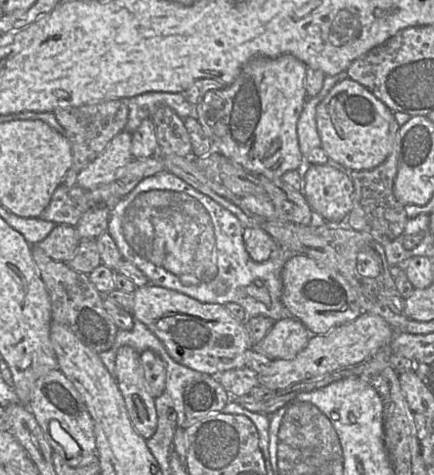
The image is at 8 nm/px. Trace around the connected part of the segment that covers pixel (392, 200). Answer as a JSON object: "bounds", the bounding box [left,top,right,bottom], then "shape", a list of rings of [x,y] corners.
{"bounds":[327,111,409,246],"shape":[[[392,111],[391,114],[392,119],[390,128],[392,134],[392,147],[388,157],[382,164],[371,170],[355,171],[332,160],[327,162],[327,165],[348,175],[353,182],[353,207],[344,224],[357,231],[370,234],[383,246],[403,234],[405,225],[409,219],[404,205],[402,205],[394,195],[394,181],[398,171],[396,135],[401,126],[399,126],[394,119],[394,113]]]}

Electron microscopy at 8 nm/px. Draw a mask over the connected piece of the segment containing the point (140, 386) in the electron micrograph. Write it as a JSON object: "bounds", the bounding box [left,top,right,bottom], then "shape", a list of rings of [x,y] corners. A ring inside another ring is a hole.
{"bounds":[114,346,157,439],"shape":[[[130,346],[117,350],[114,377],[135,430],[145,439],[157,428],[155,398],[148,392],[139,353]]]}

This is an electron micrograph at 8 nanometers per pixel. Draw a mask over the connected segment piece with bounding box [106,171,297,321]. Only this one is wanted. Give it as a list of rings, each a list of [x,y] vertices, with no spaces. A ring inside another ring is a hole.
[[[163,171],[152,176],[148,176],[142,179],[126,196],[124,196],[112,209],[109,216],[107,232],[111,235],[115,241],[119,252],[121,253],[122,259],[125,259],[134,264],[140,271],[147,277],[149,283],[156,286],[176,290],[182,294],[185,294],[191,298],[194,298],[203,303],[215,303],[215,304],[226,304],[234,302],[244,308],[248,317],[252,316],[268,316],[274,321],[292,317],[287,308],[282,304],[281,296],[283,290],[282,283],[282,269],[286,262],[296,252],[289,251],[288,249],[282,249],[277,246],[276,250],[272,253],[270,258],[263,262],[256,262],[249,256],[244,240],[243,232],[245,227],[242,225],[240,220],[229,210],[218,204],[216,201],[199,192],[191,185],[175,176],[174,174]]]

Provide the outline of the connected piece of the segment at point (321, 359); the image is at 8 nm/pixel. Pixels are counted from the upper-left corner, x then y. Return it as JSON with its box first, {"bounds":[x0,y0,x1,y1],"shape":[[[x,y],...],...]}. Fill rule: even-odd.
{"bounds":[258,312,394,390],"shape":[[[363,312],[350,323],[336,326],[324,334],[311,336],[295,357],[271,360],[258,374],[259,383],[271,390],[279,390],[298,382],[319,379],[339,369],[362,364],[380,348],[389,345],[394,336],[391,325],[384,318]]]}

